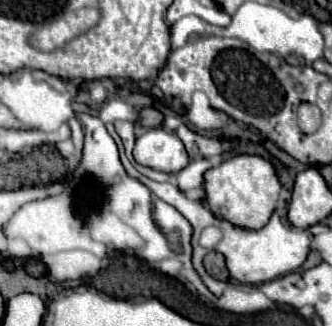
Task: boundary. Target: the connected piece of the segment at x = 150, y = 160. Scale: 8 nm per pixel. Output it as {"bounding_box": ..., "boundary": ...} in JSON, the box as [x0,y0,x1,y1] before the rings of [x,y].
{"bounding_box":[133,127,189,173],"boundary":[[[161,127],[147,129],[143,135],[137,137],[133,159],[139,165],[165,173],[177,173],[189,163],[189,157],[185,155],[185,147],[177,139],[177,135]]]}

